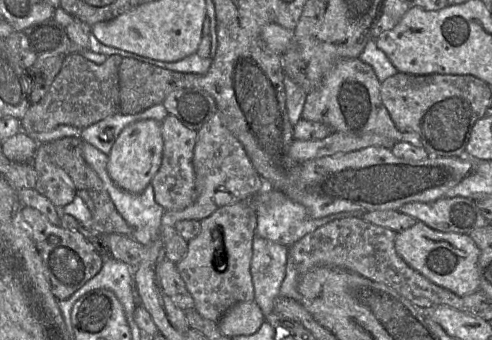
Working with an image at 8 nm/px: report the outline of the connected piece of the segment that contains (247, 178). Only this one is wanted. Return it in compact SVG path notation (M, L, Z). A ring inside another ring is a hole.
M218 111L197 131L193 168L196 200L181 210L165 210L161 218L161 229L175 228L175 224L182 220L201 221L220 207L241 201L247 202L250 197L266 187L266 183L254 168L243 145L224 125Z

